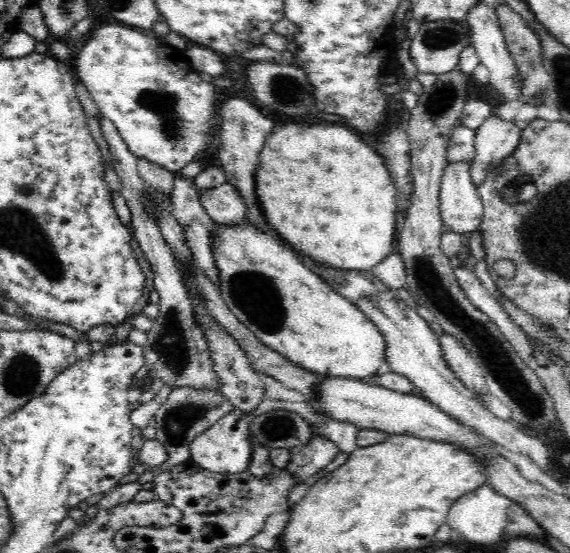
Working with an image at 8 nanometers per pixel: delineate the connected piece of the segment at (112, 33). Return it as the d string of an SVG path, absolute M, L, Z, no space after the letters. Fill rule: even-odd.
M102 24L90 30L84 46L76 56L74 73L97 102L102 116L116 126L128 149L137 159L147 159L176 173L189 162L201 157L211 146L208 136L212 128L219 126L215 108L219 90L213 83L200 78L199 72L190 66L184 50L172 48L159 37L147 36L143 31L132 27Z

